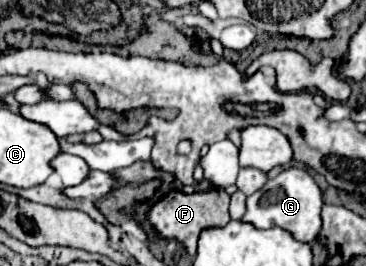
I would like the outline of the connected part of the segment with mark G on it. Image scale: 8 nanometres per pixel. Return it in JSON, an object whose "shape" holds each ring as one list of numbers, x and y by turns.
{"shape":[[285,168,275,178,267,180,267,184,247,196,247,210,241,218,243,222,253,224,255,228,273,228,279,226,291,232,299,242,313,242,321,228,321,190,315,180,303,168]]}

